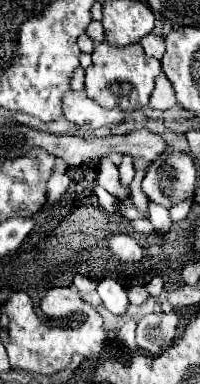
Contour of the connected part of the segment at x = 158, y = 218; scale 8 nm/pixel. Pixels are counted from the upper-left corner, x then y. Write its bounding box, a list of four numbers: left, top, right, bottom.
[149,203,173,233]

